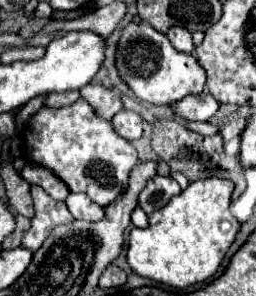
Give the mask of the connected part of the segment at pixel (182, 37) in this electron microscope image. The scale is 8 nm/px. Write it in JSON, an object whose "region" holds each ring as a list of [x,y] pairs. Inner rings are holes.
{"region":[[[172,26],[172,28],[166,32],[166,36],[168,36],[168,40],[172,42],[172,46],[174,46],[176,50],[186,52],[186,54],[190,54],[190,52],[194,50],[192,34],[190,34],[186,28],[182,28],[182,26]]]}

